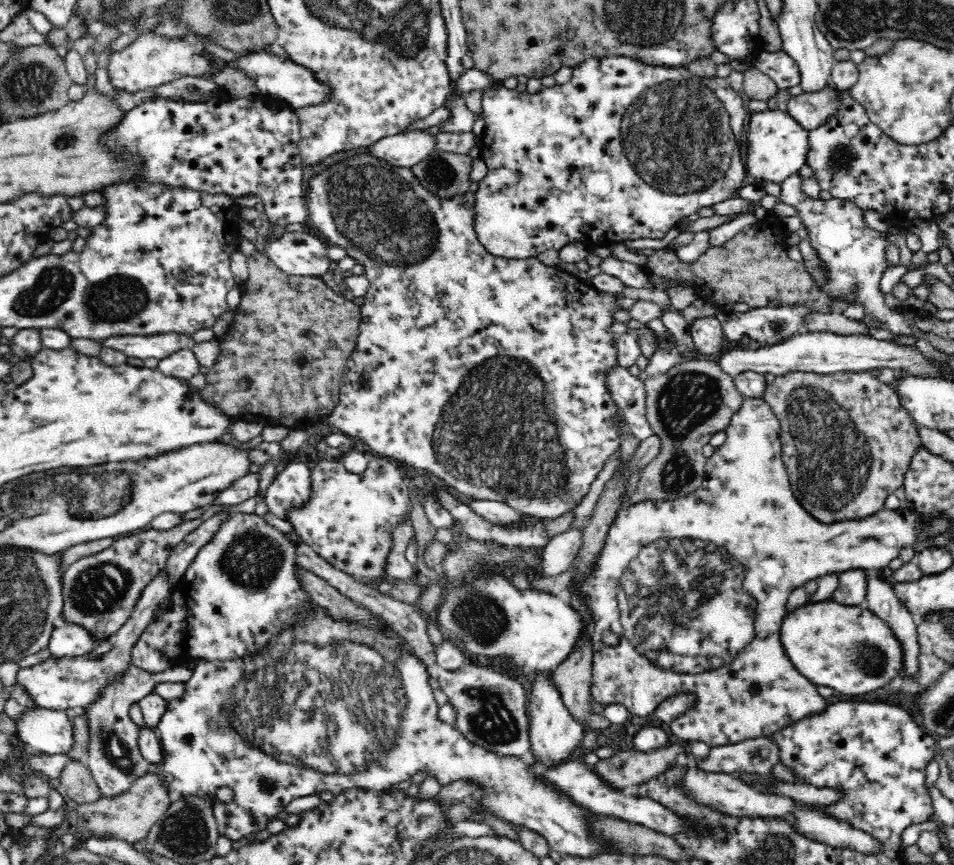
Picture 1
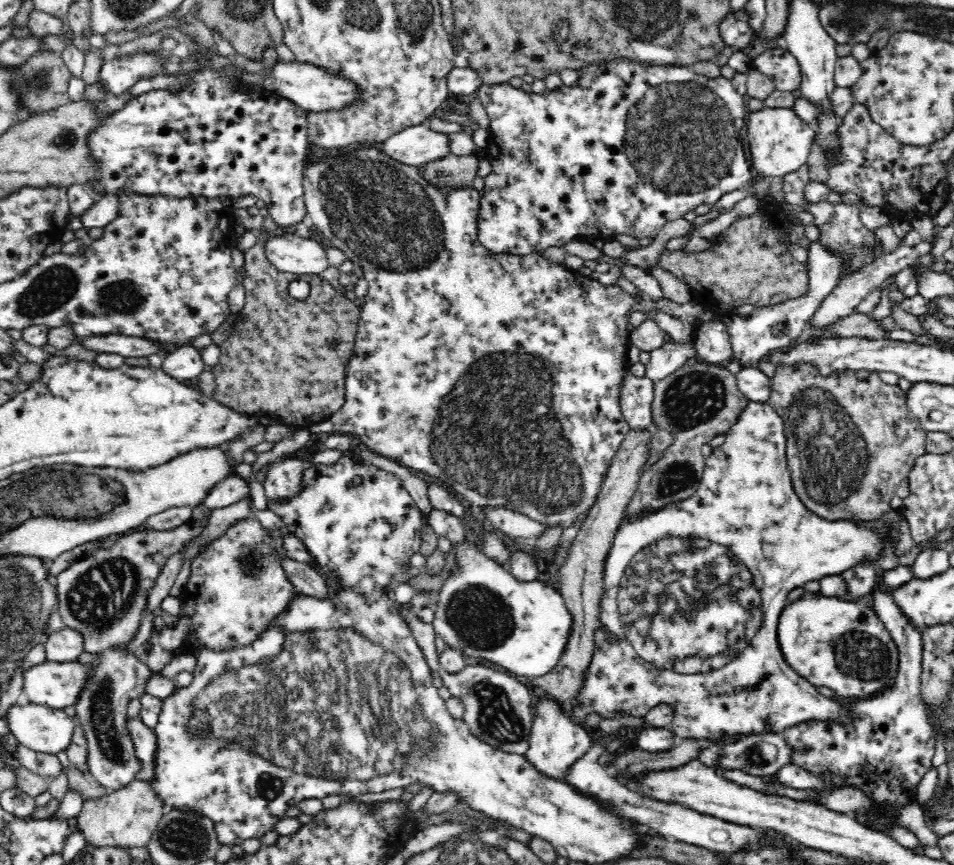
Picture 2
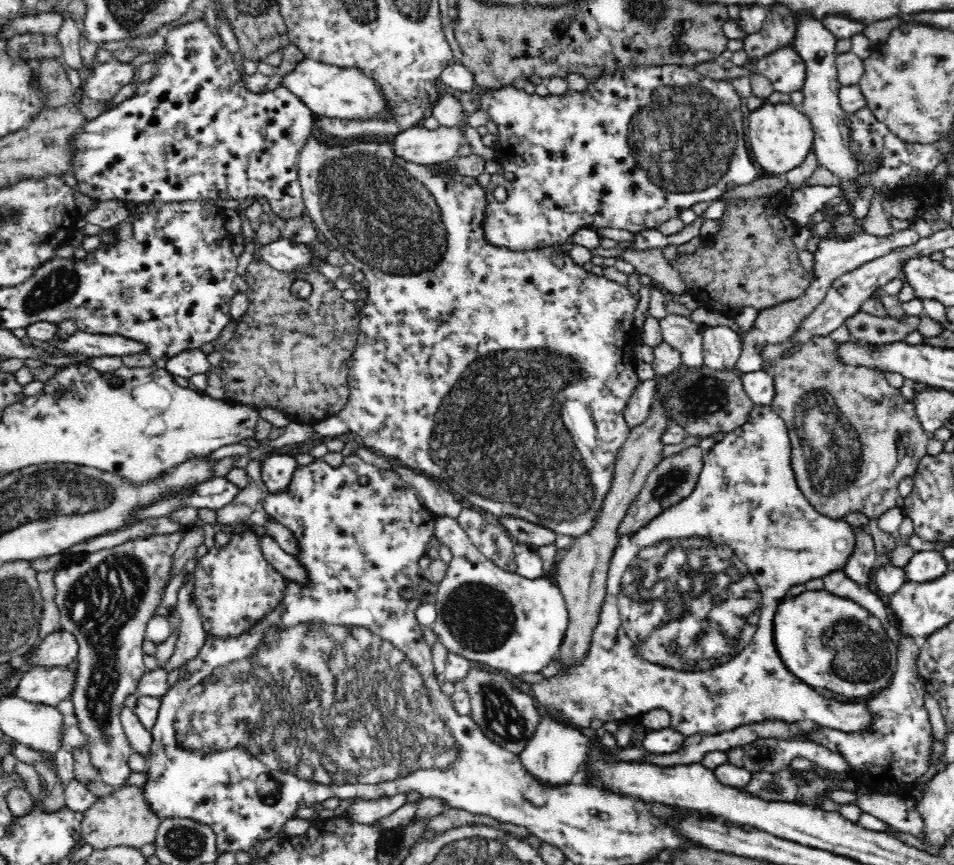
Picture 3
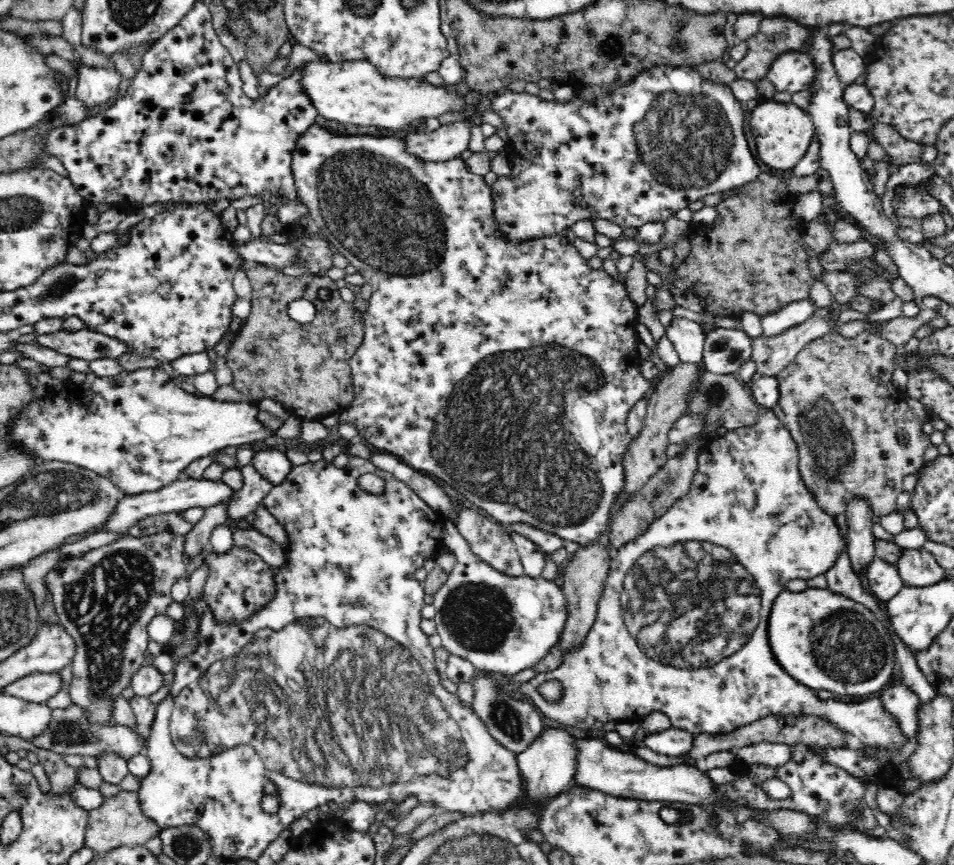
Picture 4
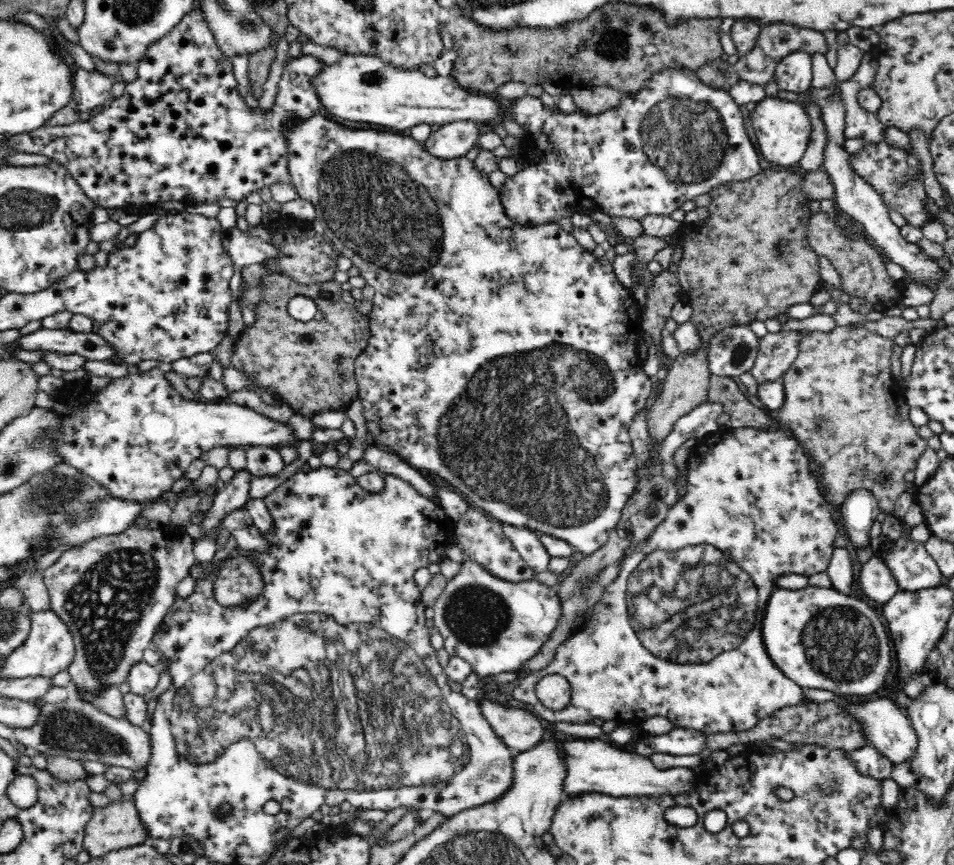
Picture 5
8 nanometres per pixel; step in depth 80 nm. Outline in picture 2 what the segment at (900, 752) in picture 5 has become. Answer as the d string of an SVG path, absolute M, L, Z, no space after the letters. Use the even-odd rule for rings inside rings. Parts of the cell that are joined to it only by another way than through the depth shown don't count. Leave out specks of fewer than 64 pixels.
M749 401L748 406L742 412L741 420L726 434L726 442L718 448L713 448L712 454L705 460L705 468L701 476L701 482L698 490L690 498L681 502L670 504L660 508L657 512L646 512L640 514L632 520L624 520L614 538L611 554L607 559L607 566L604 569L604 596L600 600L600 626L595 632L595 648L592 658L583 674L583 683L576 694L576 702L568 705L568 716L558 705L558 702L548 694L540 697L534 705L536 718L529 738L529 745L523 754L528 761L529 766L552 780L564 781L568 776L570 768L586 756L588 750L592 748L592 738L584 727L574 723L574 720L584 720L588 714L598 714L603 719L608 720L616 716L635 716L644 718L645 714L656 706L666 705L673 710L673 719L668 728L674 734L682 739L687 738L706 738L729 739L734 735L742 733L760 734L762 732L783 732L788 727L792 727L802 721L818 720L819 722L833 722L839 726L848 726L854 724L856 717L852 715L850 706L842 706L834 702L831 698L826 698L818 693L813 684L810 684L805 678L798 676L789 664L785 662L779 644L777 643L777 620L780 618L781 610L787 605L788 593L794 588L803 587L807 582L819 581L822 577L833 574L843 573L852 568L854 564L871 558L877 562L883 553L884 538L891 536L893 540L898 541L900 535L900 525L896 524L894 528L867 528L855 521L848 519L826 520L812 509L808 508L799 494L795 492L792 475L788 467L787 460L787 436L785 425L779 413L767 402Z

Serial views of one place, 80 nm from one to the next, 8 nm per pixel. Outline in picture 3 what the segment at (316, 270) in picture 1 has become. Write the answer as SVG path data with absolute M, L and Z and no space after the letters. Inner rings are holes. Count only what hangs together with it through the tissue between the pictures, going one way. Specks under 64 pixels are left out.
M281 238L270 244L256 245L253 256L263 260L279 271L292 272L300 268L316 270L315 263L312 263L308 247L304 243L297 243L294 240Z

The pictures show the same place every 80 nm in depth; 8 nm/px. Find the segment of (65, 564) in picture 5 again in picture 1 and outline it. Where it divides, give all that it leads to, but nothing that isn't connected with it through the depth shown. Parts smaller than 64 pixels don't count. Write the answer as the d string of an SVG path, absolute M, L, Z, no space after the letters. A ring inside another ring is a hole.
M199 517L179 523L168 530L146 528L114 539L111 546L94 556L82 557L61 574L63 607L61 617L67 624L83 628L99 644L110 640L132 620L136 604L151 580L167 566L172 552L188 534L202 524ZM130 662L126 665L123 672L120 672L118 676L113 676L112 680L108 680L108 683L99 690L96 700L85 705L79 712L83 713L85 719L88 720L88 734L90 736L89 747L85 756L85 763L88 770L92 773L102 796L113 797L114 795L120 794L130 788L133 780L138 777L148 774L149 763L143 759L138 748L138 735L137 730L139 727L131 721L129 716L129 708L133 703L139 703L142 698L152 694L152 687L157 682L178 682L185 684L192 677L193 669L187 667L185 664L180 666L173 666L172 668L166 668L162 672L148 672L143 668L137 667L136 664Z

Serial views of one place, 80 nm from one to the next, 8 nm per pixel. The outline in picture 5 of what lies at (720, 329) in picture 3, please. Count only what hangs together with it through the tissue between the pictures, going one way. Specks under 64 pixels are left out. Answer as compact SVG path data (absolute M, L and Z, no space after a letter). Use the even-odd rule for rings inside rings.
M746 325L720 330L708 344L710 371L737 380L750 372L760 354L760 338Z

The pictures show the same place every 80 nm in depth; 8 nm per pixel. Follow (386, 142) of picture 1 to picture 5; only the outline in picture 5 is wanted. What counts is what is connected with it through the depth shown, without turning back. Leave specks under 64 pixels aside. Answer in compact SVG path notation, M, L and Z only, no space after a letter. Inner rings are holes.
M471 120L446 124L431 132L423 142L432 155L442 159L462 158L476 146L476 140L484 128Z

